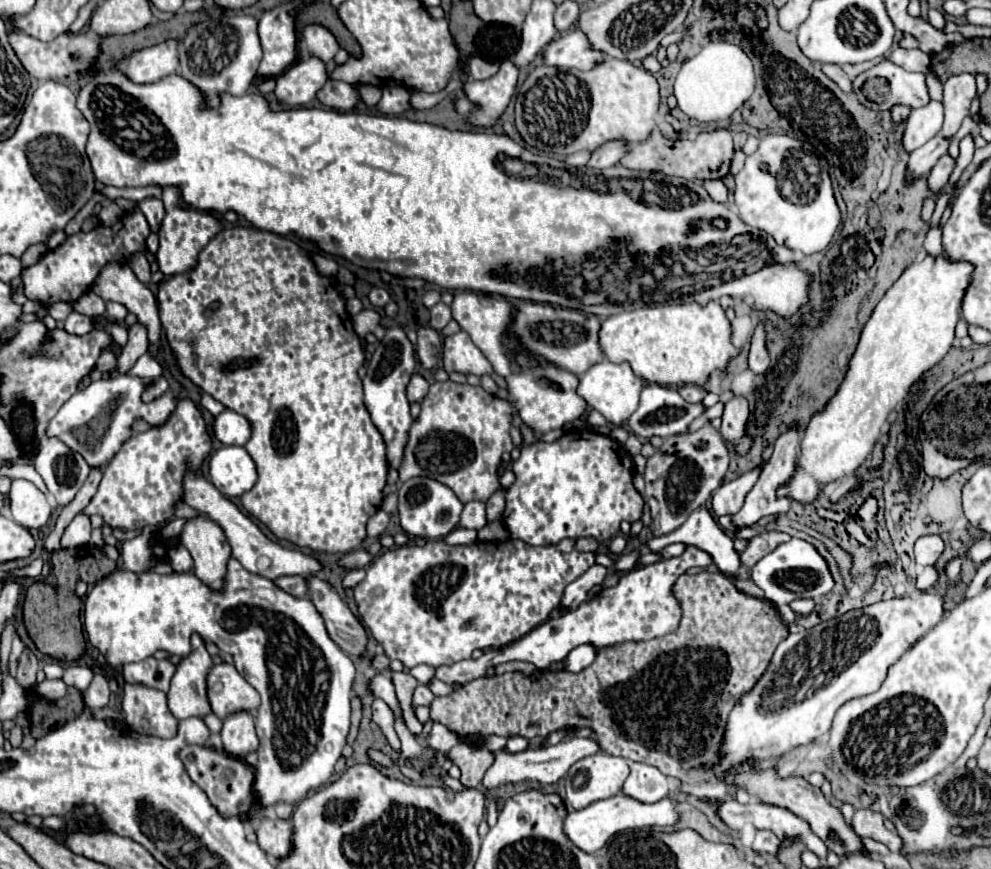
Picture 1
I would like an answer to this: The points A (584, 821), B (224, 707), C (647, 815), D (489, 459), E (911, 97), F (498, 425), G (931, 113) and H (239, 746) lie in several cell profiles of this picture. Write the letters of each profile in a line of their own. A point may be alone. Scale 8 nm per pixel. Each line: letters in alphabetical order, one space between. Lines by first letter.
A C
B
D F
E
G
H

